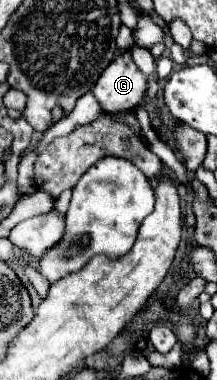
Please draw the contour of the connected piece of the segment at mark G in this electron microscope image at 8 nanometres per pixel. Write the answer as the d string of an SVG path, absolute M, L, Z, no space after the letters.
M130 54L114 58L94 84L94 96L108 114L126 112L140 106L148 90L148 76L132 62Z

